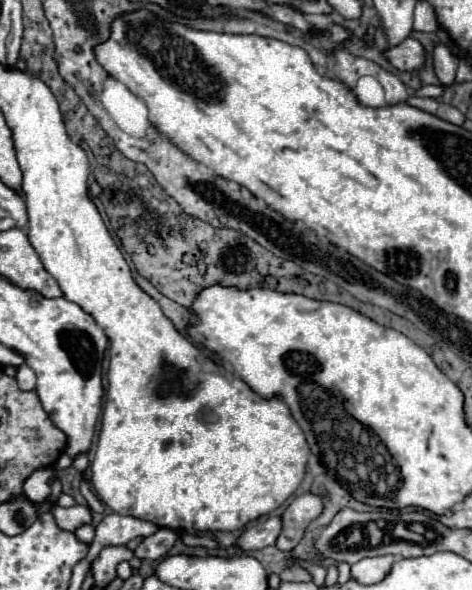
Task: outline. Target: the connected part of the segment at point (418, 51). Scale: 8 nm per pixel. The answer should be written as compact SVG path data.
M406 39L396 47L388 47L384 57L400 71L416 71L424 63L424 49L416 39Z

